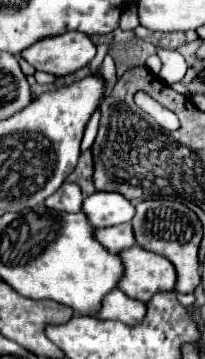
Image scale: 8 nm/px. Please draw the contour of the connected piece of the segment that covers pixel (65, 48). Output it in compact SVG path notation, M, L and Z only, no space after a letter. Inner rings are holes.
M71 31L37 41L21 57L37 71L61 77L85 67L95 57L95 43L85 33Z

